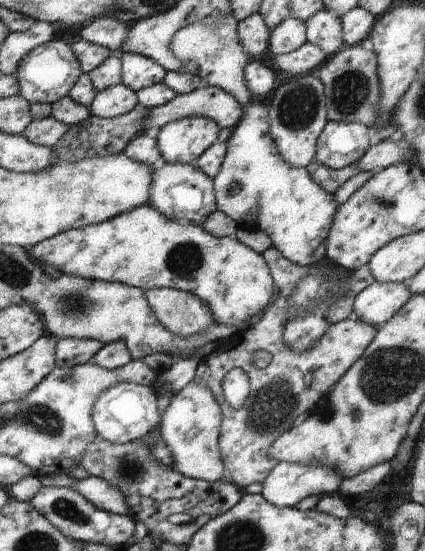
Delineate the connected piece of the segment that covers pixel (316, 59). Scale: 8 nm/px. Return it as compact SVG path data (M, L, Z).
M306 41L306 44L294 52L276 55L274 64L278 70L292 74L292 76L313 74L329 57L330 55L321 48L316 48L314 44Z

